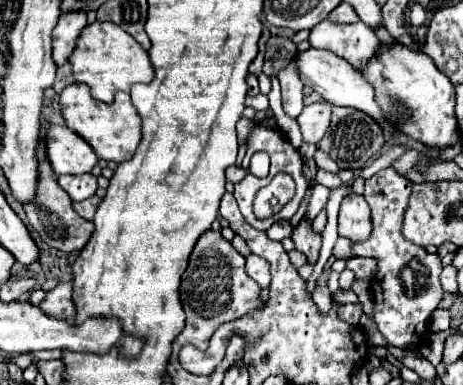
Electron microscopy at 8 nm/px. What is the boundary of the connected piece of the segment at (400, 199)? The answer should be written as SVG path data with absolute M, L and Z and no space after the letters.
M392 167L382 169L370 177L366 181L364 199L372 209L374 231L368 241L352 247L352 257L374 257L378 261L378 283L372 285L374 321L384 339L398 349L416 345L422 339L426 333L426 321L444 297L444 291L440 287L440 257L428 255L424 247L410 243L402 235L402 221L408 209L410 193L412 183L406 177L398 175Z

